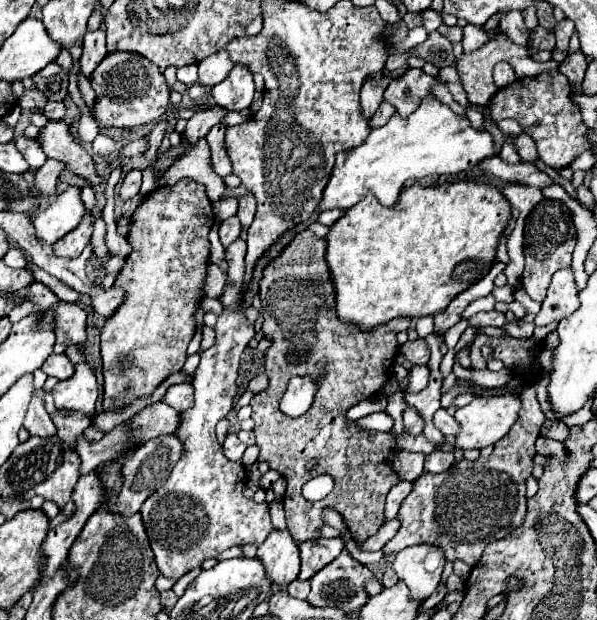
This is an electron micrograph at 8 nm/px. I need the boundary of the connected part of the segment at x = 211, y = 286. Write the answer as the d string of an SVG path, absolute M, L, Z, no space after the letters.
M209 264L209 268L207 268L207 284L203 288L205 296L211 296L211 298L221 296L225 280L227 280L227 276L219 270L219 266L217 264Z

